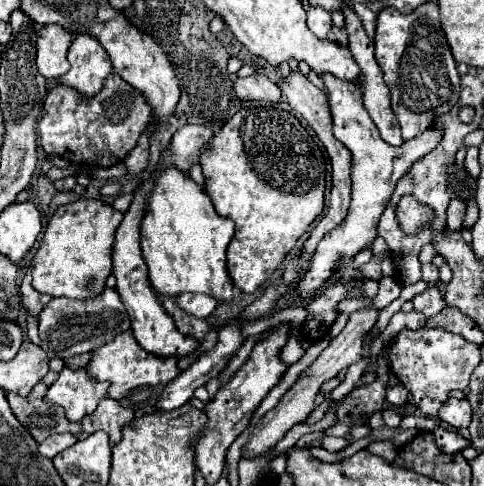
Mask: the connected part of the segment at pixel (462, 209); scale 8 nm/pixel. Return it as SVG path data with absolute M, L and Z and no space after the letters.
M459 198L451 199L447 209L447 228L460 231L466 214L466 205Z

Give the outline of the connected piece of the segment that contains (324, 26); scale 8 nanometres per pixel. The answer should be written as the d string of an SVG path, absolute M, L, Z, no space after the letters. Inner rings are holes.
M310 6L306 12L308 12L308 20L306 20L308 28L310 28L318 38L326 38L328 32L330 32L330 28L332 28L330 14L328 14L324 8L320 8L320 6Z

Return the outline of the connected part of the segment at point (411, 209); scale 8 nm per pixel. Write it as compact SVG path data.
M404 196L398 204L398 220L404 232L412 234L424 226L424 222L432 216L434 212L428 206L422 206L416 198Z

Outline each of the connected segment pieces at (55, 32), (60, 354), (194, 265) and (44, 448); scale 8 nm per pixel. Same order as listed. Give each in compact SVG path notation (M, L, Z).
M46 24L36 34L36 68L48 78L60 78L68 72L70 64L66 60L66 52L72 44L72 34L56 24Z
M106 288L104 294L96 300L70 300L70 298L52 298L46 308L38 316L38 328L42 338L42 350L50 358L70 358L76 354L86 354L102 344L110 342L116 334L130 328L130 318L126 312L118 310L116 304L120 302L120 296L116 290Z
M168 166L160 172L154 182L154 188L146 200L146 214L140 226L140 246L142 256L148 266L148 278L156 292L178 296L182 292L202 292L218 298L218 302L232 300L232 280L226 270L226 248L234 236L234 222L230 218L222 218L216 214L212 198L198 186L188 172L180 168Z
M52 434L40 444L40 454L46 458L54 458L58 452L66 450L68 446L76 444L76 438L72 434Z

